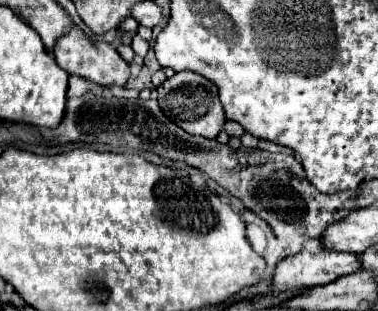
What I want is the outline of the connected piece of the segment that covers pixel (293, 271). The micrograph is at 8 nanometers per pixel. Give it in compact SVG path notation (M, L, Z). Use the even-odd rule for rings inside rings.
M301 251L279 261L273 273L271 291L295 291L325 285L341 275L355 273L357 269L361 269L361 265L353 253Z

